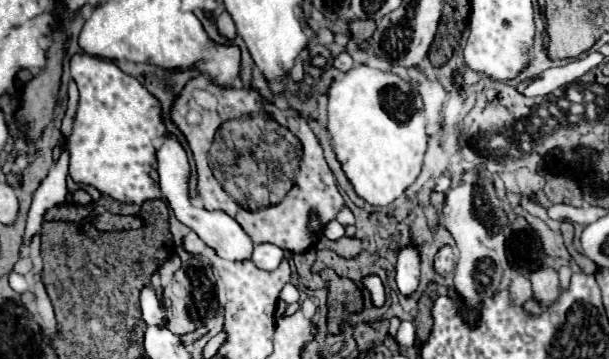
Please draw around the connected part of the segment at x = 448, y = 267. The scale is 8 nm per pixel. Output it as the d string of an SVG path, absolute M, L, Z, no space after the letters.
M441 246L435 254L435 260L433 260L433 268L439 276L443 278L449 278L455 270L455 252L451 246Z

